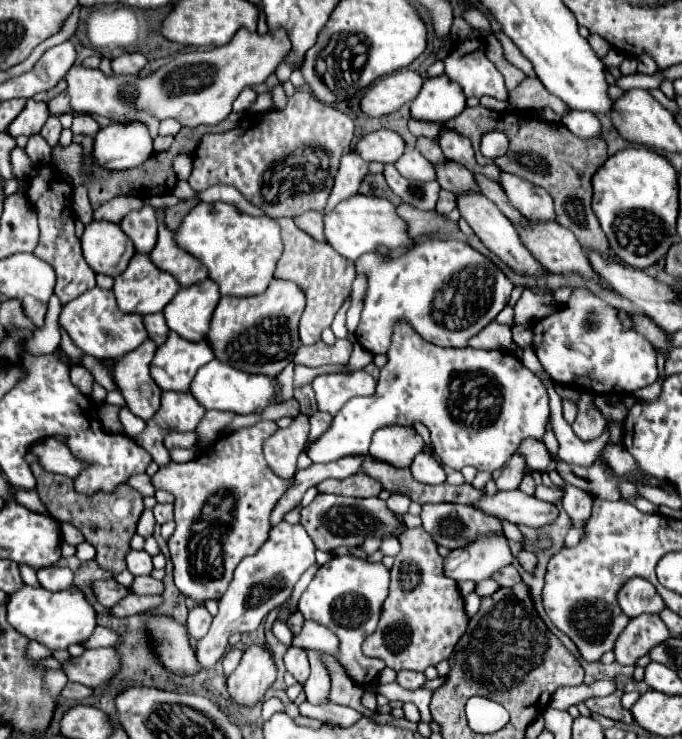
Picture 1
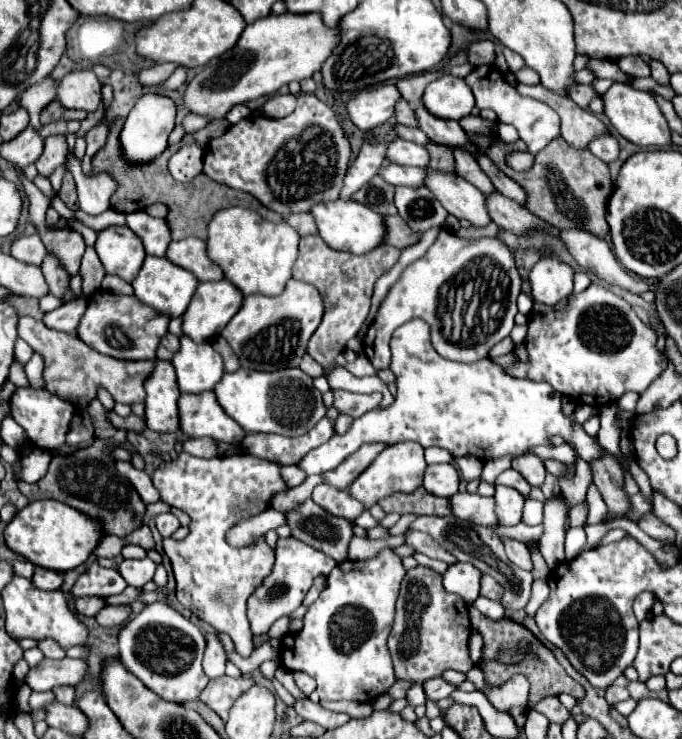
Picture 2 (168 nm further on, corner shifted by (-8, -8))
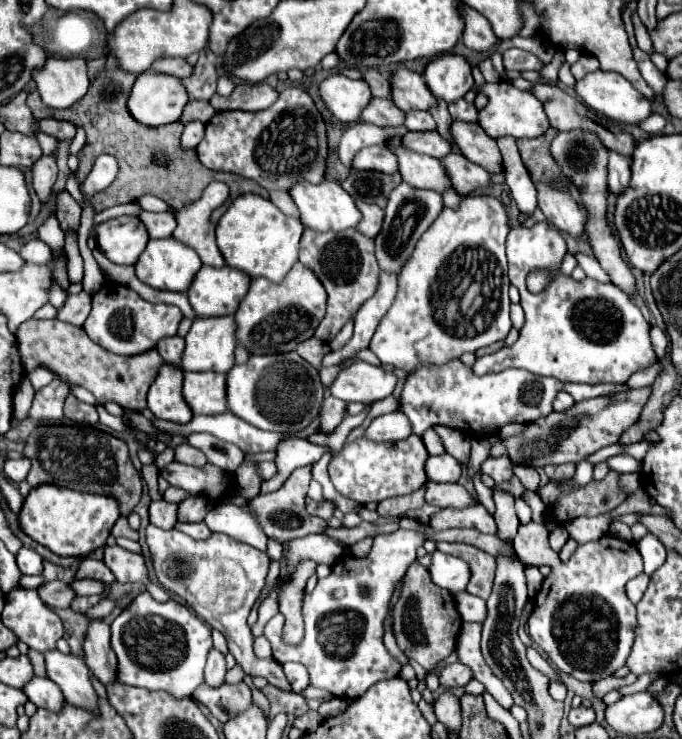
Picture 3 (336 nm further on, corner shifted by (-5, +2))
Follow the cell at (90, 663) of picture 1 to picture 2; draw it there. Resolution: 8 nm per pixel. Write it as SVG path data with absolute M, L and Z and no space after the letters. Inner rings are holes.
M44 658L36 668L28 672L26 684L30 684L30 688L36 692L52 690L56 686L78 686L84 680L86 670L88 670L86 660Z

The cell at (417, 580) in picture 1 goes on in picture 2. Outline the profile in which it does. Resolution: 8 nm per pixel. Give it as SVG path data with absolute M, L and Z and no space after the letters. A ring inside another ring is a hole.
M420 564L410 568L402 580L400 596L396 602L396 618L388 636L388 652L396 678L422 684L428 678L440 676L448 668L468 672L474 666L468 650L470 628L472 626L466 602L458 594L444 590L442 574Z

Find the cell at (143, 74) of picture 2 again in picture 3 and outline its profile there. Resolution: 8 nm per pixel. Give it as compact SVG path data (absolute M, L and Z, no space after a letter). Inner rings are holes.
M163 58L163 60L155 62L151 66L151 70L171 74L171 76L177 76L177 78L187 78L187 76L193 74L193 66L187 64L185 58Z

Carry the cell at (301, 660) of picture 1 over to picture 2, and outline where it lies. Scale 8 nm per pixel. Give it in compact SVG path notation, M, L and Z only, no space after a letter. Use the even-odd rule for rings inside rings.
M294 672L294 680L296 680L298 688L300 688L306 696L310 696L310 694L316 690L316 680L314 680L310 674L306 674L306 672Z

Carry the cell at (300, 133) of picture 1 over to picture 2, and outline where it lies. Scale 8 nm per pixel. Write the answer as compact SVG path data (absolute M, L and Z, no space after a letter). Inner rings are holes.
M300 94L298 106L290 116L280 120L266 116L252 116L252 120L246 118L230 126L230 130L224 136L214 138L204 152L204 174L218 184L248 192L256 200L260 198L260 202L266 208L286 218L290 214L310 212L314 204L336 200L350 164L350 156L352 150L348 134L342 122L338 120L338 116L334 114L334 110L324 102L320 102L314 94Z

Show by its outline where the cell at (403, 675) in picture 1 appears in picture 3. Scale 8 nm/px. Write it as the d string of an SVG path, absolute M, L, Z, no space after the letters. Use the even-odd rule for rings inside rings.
M455 662L451 666L447 666L441 674L441 686L443 688L453 688L453 686L465 686L469 680L473 678L473 672L469 666Z

